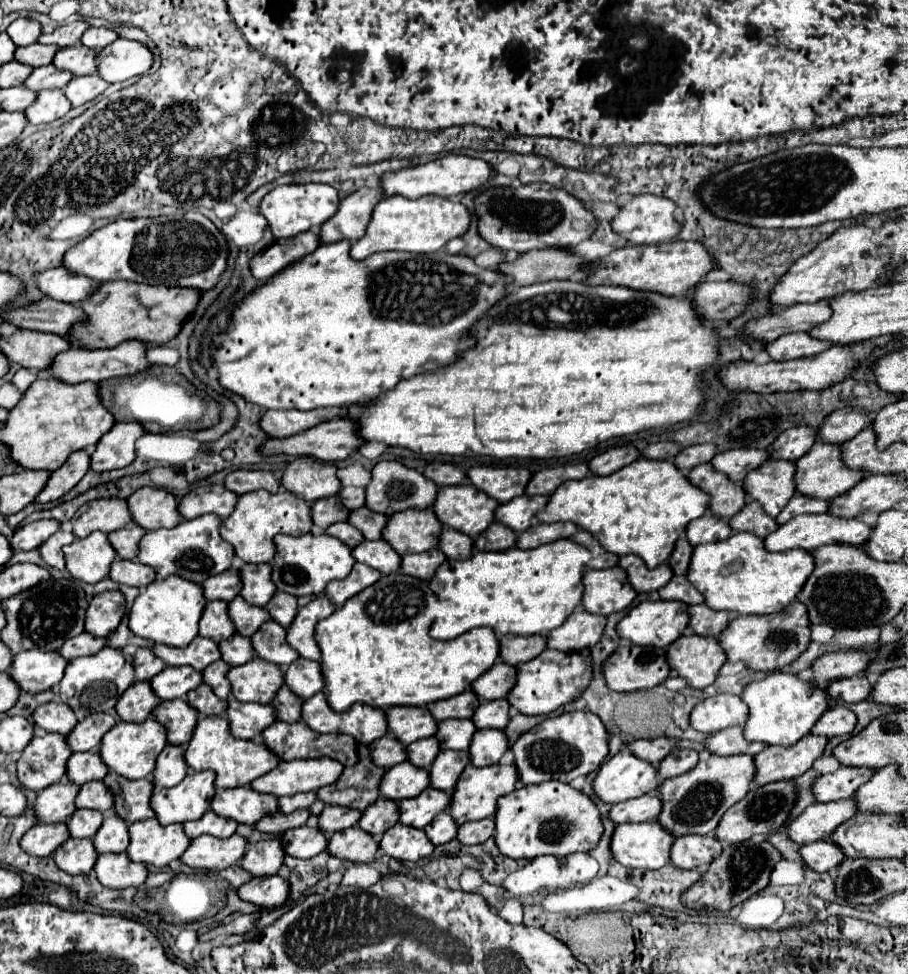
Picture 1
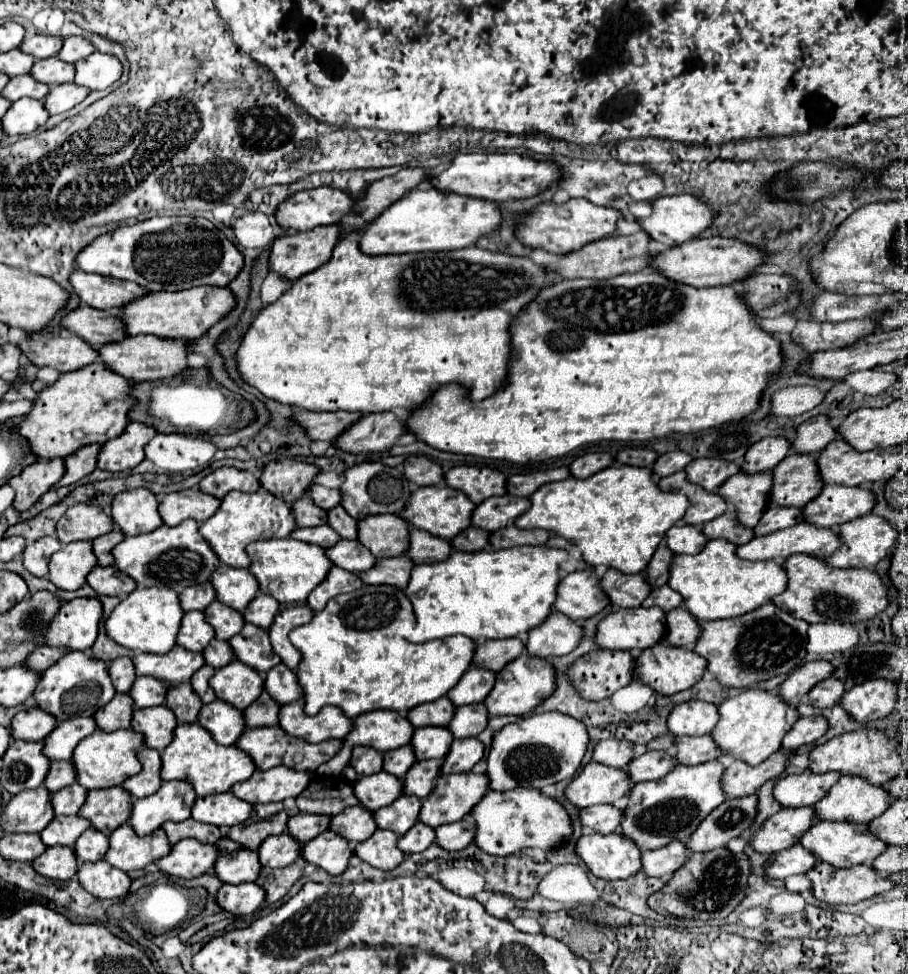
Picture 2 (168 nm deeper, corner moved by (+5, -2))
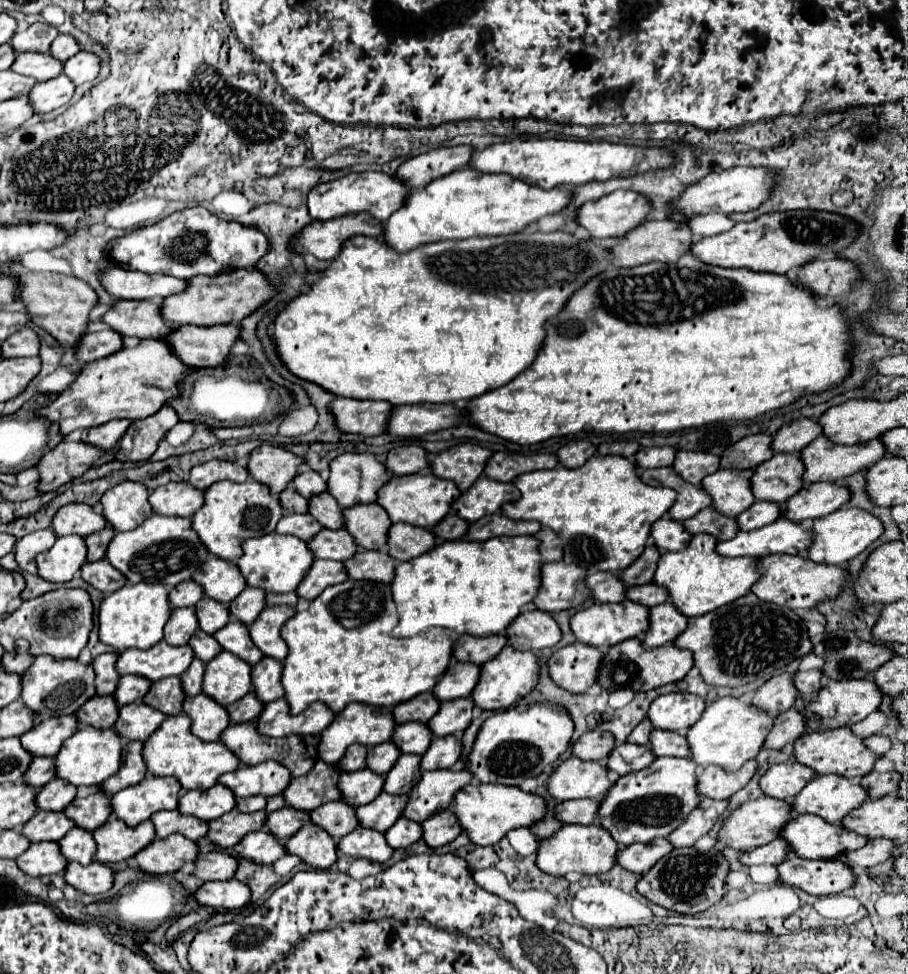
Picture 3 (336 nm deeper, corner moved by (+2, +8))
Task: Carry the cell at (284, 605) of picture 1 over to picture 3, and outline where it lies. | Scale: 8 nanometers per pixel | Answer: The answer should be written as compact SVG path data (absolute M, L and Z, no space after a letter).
M247 587L235 601L229 603L231 615L235 615L239 621L243 621L247 625L255 623L265 607L267 607L265 591L261 591L257 587Z

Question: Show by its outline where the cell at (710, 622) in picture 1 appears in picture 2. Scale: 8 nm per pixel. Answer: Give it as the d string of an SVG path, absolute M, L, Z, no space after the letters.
M672 609L666 613L666 635L664 641L672 647L682 647L682 649L692 649L696 639L698 639L698 621L684 609Z

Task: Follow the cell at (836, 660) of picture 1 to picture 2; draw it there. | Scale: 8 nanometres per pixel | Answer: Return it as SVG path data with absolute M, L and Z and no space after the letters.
M828 661L804 663L802 667L798 667L796 671L792 671L786 677L786 681L778 689L778 695L782 697L782 701L786 701L786 705L798 707L798 703L806 699L808 691L822 679L828 679L832 675L832 671L834 671L834 667Z

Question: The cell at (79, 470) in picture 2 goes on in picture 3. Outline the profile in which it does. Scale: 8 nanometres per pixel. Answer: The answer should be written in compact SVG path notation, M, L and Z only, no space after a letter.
M123 419L121 423L113 421L113 423L105 423L105 427L85 429L83 435L81 435L81 441L89 443L89 445L95 445L101 451L111 451L119 443L119 439L123 437L123 433L127 431L129 425L131 425L131 421Z

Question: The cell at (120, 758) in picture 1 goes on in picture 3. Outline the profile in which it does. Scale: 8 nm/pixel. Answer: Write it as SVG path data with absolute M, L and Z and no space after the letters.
M85 725L79 729L75 735L71 735L61 751L55 757L57 763L57 777L73 783L73 785L87 785L87 787L97 787L111 775L115 775L121 767L121 755L123 755L123 739L121 735L111 727L111 729L93 729Z

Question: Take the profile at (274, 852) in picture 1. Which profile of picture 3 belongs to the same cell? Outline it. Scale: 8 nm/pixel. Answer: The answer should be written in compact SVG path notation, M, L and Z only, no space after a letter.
M211 851L207 855L199 855L195 861L195 875L203 881L225 881L233 879L237 873L237 859L223 851Z

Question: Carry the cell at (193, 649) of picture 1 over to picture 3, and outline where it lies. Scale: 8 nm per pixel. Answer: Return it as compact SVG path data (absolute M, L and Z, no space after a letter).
M165 641L157 643L155 647L149 647L145 651L141 649L127 649L117 659L117 671L121 675L143 675L151 681L159 681L171 675L181 675L191 665L195 653L189 645L169 645Z

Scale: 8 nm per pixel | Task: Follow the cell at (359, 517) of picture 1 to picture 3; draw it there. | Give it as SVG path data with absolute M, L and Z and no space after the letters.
M327 491L309 499L309 513L319 523L323 523L323 527L327 527L327 529L343 529L345 527L343 507Z

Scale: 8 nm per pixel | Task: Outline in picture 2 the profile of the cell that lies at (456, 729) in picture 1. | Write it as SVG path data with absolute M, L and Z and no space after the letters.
M420 727L414 729L410 745L414 749L416 761L424 759L442 759L450 749L452 735L446 727Z

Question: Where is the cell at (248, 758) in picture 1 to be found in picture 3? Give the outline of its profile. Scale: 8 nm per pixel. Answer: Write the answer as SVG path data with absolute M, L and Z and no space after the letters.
M177 715L173 719L165 719L163 725L145 741L145 763L147 771L159 777L177 777L183 789L209 789L217 783L223 773L239 769L239 757L233 755L221 741L207 743L191 733L191 719L187 715Z

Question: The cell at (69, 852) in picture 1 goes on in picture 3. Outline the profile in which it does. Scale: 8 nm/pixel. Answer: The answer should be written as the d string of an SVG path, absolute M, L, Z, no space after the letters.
M31 843L31 847L17 857L17 865L33 877L43 877L51 873L61 873L67 865L65 855L61 855L59 843Z

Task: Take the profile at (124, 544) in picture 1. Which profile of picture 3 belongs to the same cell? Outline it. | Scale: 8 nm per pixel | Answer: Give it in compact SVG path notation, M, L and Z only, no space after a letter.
M107 525L103 531L97 531L97 533L89 535L89 537L85 537L85 543L87 543L87 549L89 549L87 551L87 561L103 559L113 535L115 535L115 529L111 525Z

